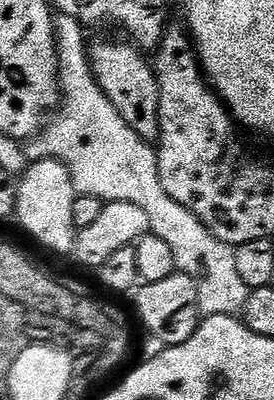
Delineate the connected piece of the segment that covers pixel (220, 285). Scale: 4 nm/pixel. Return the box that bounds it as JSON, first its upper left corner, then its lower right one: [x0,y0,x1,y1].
[27,16,249,317]

